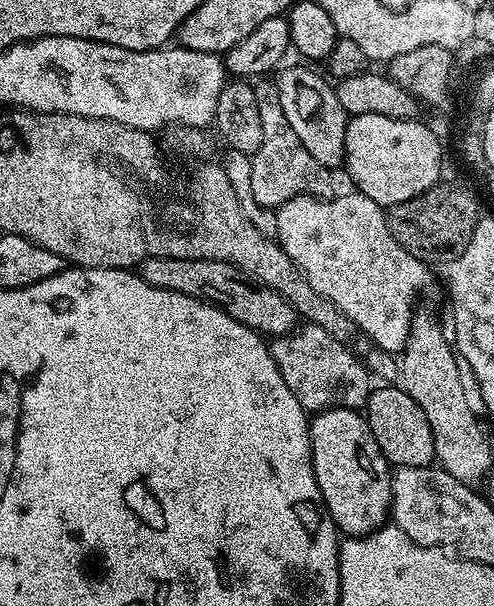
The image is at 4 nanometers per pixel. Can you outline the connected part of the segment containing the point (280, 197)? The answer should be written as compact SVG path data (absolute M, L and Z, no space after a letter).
M263 77L254 84L254 88L257 93L257 106L261 112L262 130L261 149L257 149L257 153L249 159L251 195L255 198L256 205L278 209L283 203L297 198L298 195L330 196L332 172L328 168L317 165L309 149L301 145L301 137L293 133L285 117L285 109L281 109L278 82Z

